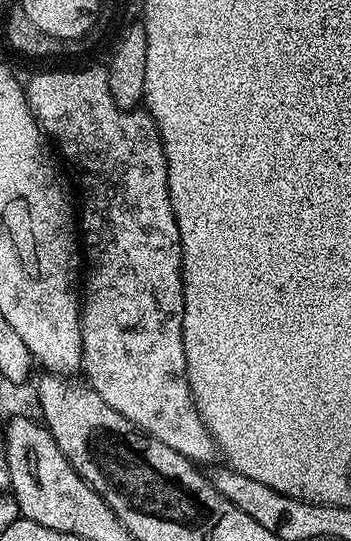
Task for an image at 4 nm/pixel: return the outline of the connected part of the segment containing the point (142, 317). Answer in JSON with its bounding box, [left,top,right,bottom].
[26,66,218,465]

